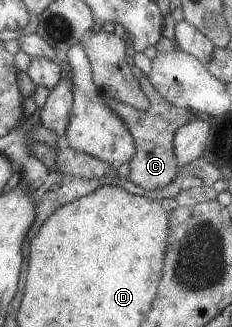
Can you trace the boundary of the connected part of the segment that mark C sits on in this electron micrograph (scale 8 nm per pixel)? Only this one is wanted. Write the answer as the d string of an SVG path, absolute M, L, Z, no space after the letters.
M148 75L141 79L141 86L151 101L150 109L146 111L137 110L130 104L115 99L106 98L105 102L127 123L137 143L137 153L129 161L131 165L129 179L146 189L159 190L166 187L177 177L182 166L175 155L175 135L177 131L188 122L198 119L200 115L190 109L171 104L158 93Z

